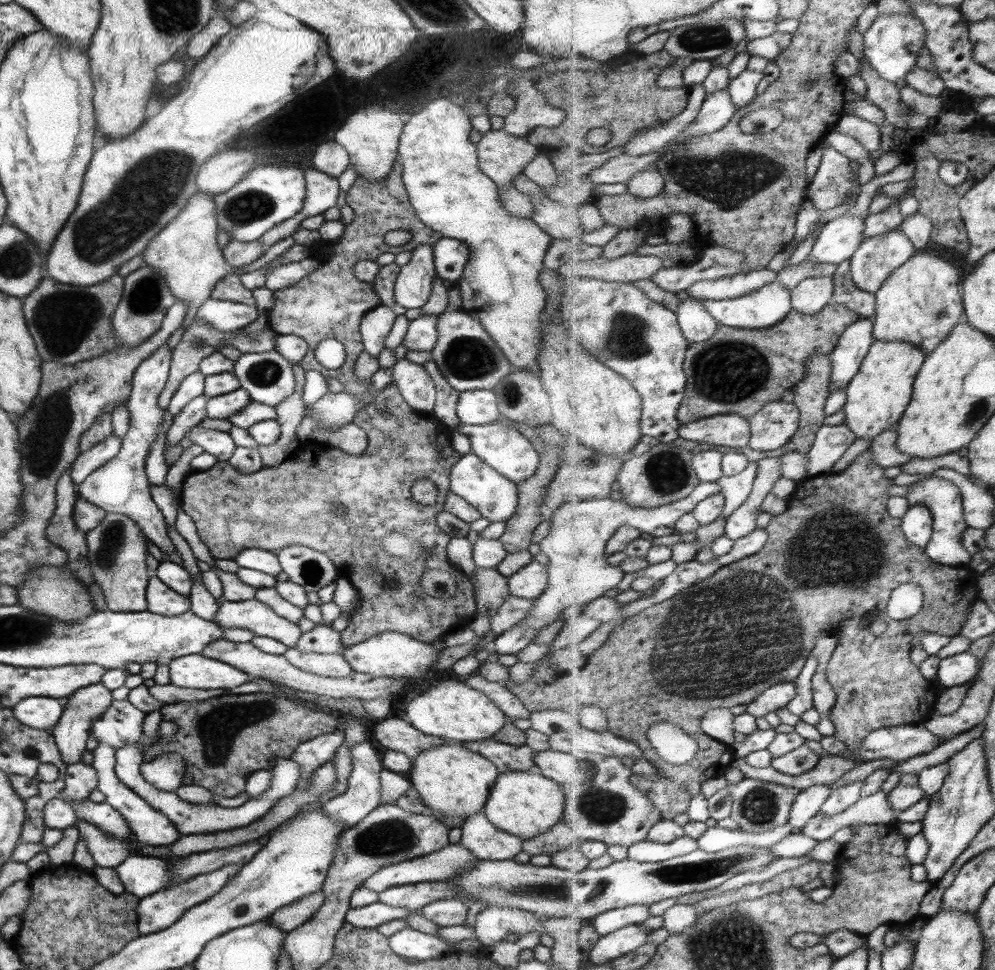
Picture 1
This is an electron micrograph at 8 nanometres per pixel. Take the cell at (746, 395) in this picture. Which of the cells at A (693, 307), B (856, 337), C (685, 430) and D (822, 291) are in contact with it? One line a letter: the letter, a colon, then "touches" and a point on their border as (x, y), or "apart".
A: touches (706, 339)
B: touches (843, 332)
C: touches (716, 414)
D: touches (812, 313)

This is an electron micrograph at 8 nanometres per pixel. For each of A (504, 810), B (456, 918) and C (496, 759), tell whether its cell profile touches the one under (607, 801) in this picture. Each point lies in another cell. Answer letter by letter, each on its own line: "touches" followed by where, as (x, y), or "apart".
A: touches (558, 787)
B: apart
C: touches (532, 760)

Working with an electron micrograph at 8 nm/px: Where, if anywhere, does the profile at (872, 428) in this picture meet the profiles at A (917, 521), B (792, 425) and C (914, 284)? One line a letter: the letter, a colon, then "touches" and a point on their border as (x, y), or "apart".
A: apart
B: apart
C: touches (904, 341)

